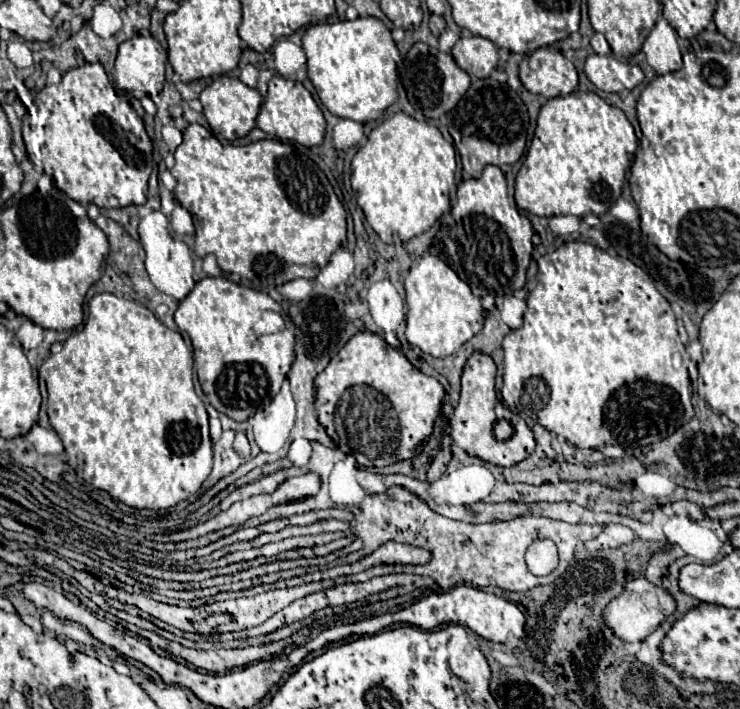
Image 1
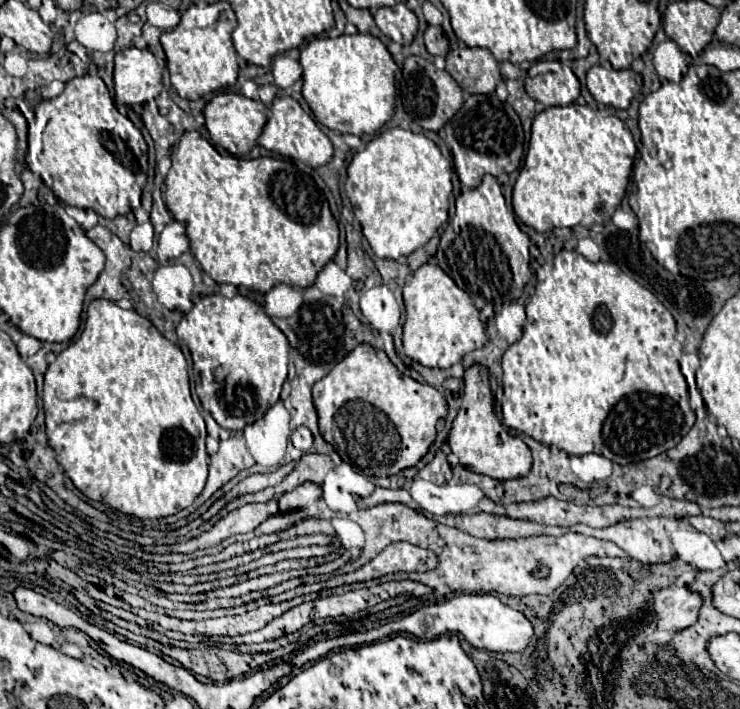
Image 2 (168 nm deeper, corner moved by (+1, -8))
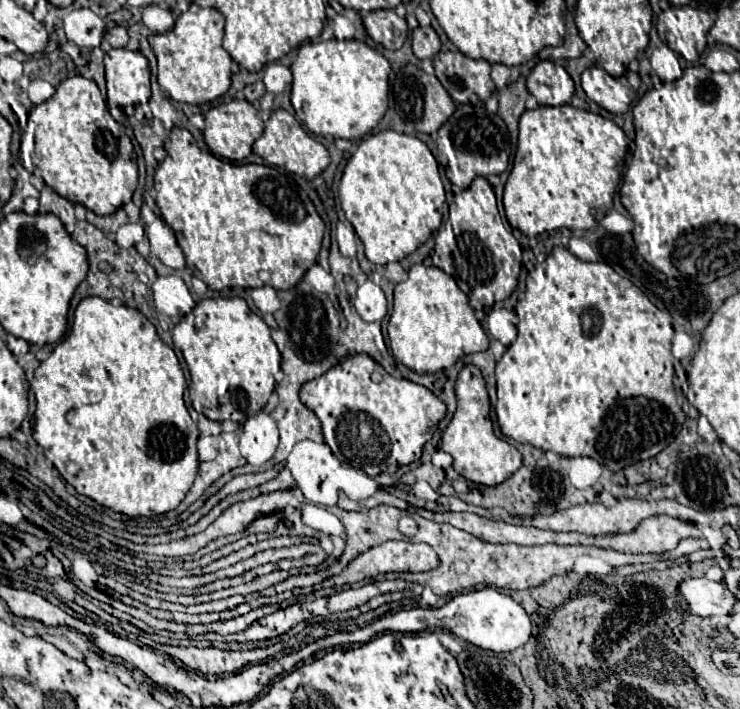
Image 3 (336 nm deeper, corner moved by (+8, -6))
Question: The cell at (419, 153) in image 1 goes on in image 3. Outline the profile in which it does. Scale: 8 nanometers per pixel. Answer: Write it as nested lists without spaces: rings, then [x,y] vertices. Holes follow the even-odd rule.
[[[382,130],[364,138],[340,178],[340,204],[374,264],[400,262],[422,246],[442,222],[446,195],[438,162],[416,136]]]

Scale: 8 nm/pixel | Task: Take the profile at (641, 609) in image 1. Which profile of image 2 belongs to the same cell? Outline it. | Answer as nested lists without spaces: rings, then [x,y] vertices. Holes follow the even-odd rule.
[[[687,586],[683,588],[665,588],[655,594],[655,612],[659,616],[659,630],[677,630],[677,628],[687,628],[695,624],[699,618],[699,608],[703,604],[703,598],[689,590]]]

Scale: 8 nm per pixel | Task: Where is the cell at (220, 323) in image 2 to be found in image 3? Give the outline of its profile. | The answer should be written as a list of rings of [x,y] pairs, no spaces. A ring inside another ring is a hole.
[[[206,298],[206,300],[200,300],[200,302],[194,306],[194,310],[192,310],[190,314],[186,314],[186,316],[174,326],[174,330],[172,330],[172,340],[174,340],[174,346],[182,350],[184,360],[186,360],[186,364],[188,364],[190,378],[192,378],[192,380],[190,380],[190,402],[192,402],[192,406],[194,406],[196,412],[200,412],[200,414],[204,414],[204,416],[208,416],[210,420],[216,420],[216,422],[234,420],[234,422],[238,422],[238,424],[244,424],[250,416],[256,416],[256,414],[266,406],[266,402],[268,402],[268,398],[270,398],[270,394],[272,394],[272,390],[274,390],[274,384],[276,384],[274,374],[280,370],[280,352],[278,352],[278,348],[276,348],[276,344],[274,344],[274,340],[272,340],[272,336],[270,336],[270,328],[266,326],[266,322],[264,322],[258,314],[254,314],[254,312],[248,308],[248,304],[246,304],[244,298]]]

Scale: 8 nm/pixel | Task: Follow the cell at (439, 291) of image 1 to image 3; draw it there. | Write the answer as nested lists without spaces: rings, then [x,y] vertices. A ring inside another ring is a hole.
[[[414,264],[408,270],[408,278],[404,282],[396,284],[396,288],[394,288],[394,310],[392,310],[392,316],[388,322],[388,336],[390,336],[390,350],[392,350],[394,358],[420,374],[422,372],[434,374],[442,368],[450,368],[464,354],[482,352],[488,348],[488,338],[486,338],[482,326],[478,324],[474,310],[468,304],[468,296],[458,288],[454,278],[448,278],[448,274],[444,274],[436,266],[426,268],[422,264]]]

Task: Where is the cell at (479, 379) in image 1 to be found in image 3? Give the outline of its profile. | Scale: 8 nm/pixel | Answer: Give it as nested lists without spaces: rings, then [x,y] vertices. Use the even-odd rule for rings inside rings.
[[[466,364],[460,370],[456,380],[456,398],[458,408],[452,416],[452,422],[442,434],[442,450],[454,458],[454,470],[466,480],[484,486],[496,486],[504,482],[522,466],[522,454],[512,444],[496,438],[490,420],[490,408],[486,410],[486,402],[490,402],[486,382],[474,364]]]

